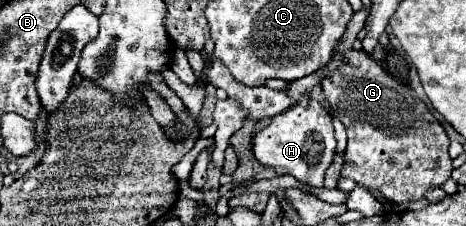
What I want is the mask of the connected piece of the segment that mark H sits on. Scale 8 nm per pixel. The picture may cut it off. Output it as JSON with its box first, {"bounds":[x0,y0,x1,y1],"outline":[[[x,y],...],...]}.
{"bounds":[252,99,336,189],"outline":[[[314,99],[310,101],[310,107],[290,107],[282,115],[276,115],[272,123],[254,137],[252,153],[258,163],[272,167],[276,175],[292,175],[306,187],[322,189],[326,169],[336,153],[336,137],[330,115]]]}

